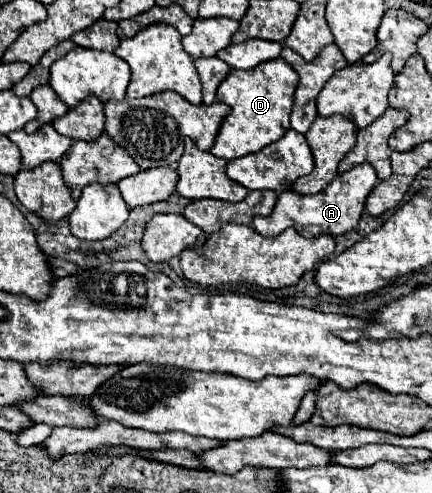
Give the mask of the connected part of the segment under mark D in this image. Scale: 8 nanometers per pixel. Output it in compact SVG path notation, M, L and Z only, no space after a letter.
M282 57L264 61L262 65L250 71L232 69L228 77L220 83L216 93L216 99L230 105L232 111L224 117L210 151L216 157L230 161L260 151L262 147L278 141L290 129L290 111L294 103L296 85L298 75Z

